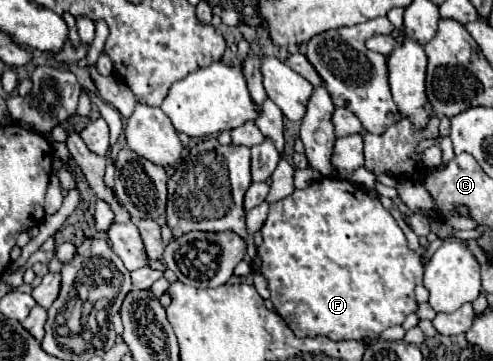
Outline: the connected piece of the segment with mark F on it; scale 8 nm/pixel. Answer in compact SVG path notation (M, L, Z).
M320 178L320 180L312 182L308 188L294 190L290 196L282 198L278 202L272 202L270 210L268 210L268 218L264 220L264 224L260 228L260 234L262 234L262 246L258 246L258 254L262 258L262 274L268 280L272 300L276 302L276 312L286 320L290 330L294 330L294 334L298 334L298 336L310 336L310 338L326 336L330 340L364 340L364 338L376 340L382 330L402 324L404 318L408 314L412 314L418 306L418 302L414 298L414 288L418 282L422 282L422 272L424 272L424 266L422 266L418 254L408 248L404 232L398 228L392 214L380 204L380 200L370 198L366 192L362 192L358 186L354 186L348 180Z

